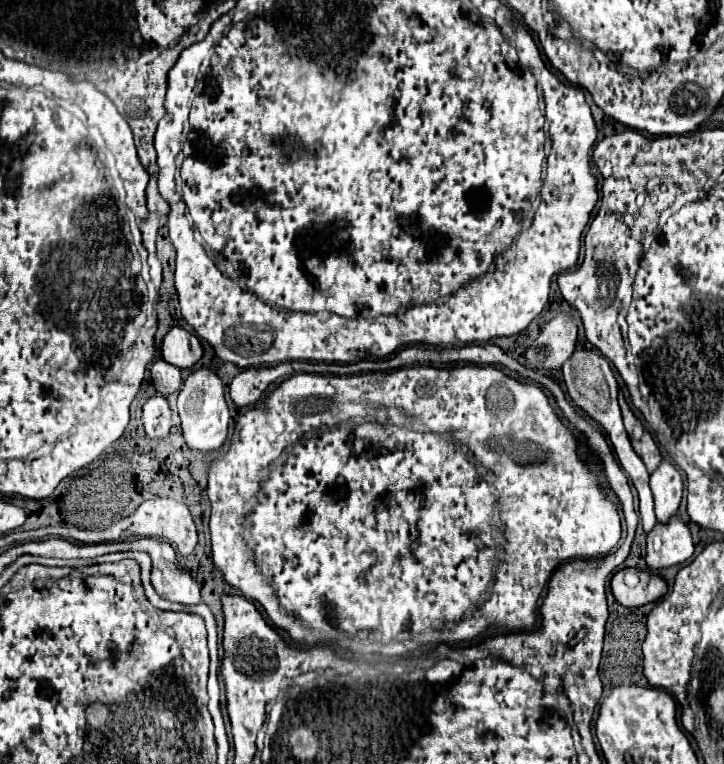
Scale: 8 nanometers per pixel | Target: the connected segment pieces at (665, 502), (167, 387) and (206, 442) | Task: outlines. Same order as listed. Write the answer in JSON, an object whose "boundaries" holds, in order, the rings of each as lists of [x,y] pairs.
{"boundaries":[[[[662,461],[658,469],[650,475],[650,489],[654,493],[658,523],[668,523],[678,513],[684,491],[678,469],[672,463]]],[[[158,359],[152,363],[150,367],[150,375],[152,375],[152,383],[156,387],[156,393],[160,393],[162,397],[168,397],[172,393],[176,393],[182,385],[182,377],[180,377],[180,369]]],[[[200,369],[194,371],[184,381],[182,391],[178,393],[178,413],[182,419],[182,435],[190,449],[208,453],[208,451],[218,451],[226,443],[230,415],[224,399],[224,385],[216,373],[208,369]]]]}

